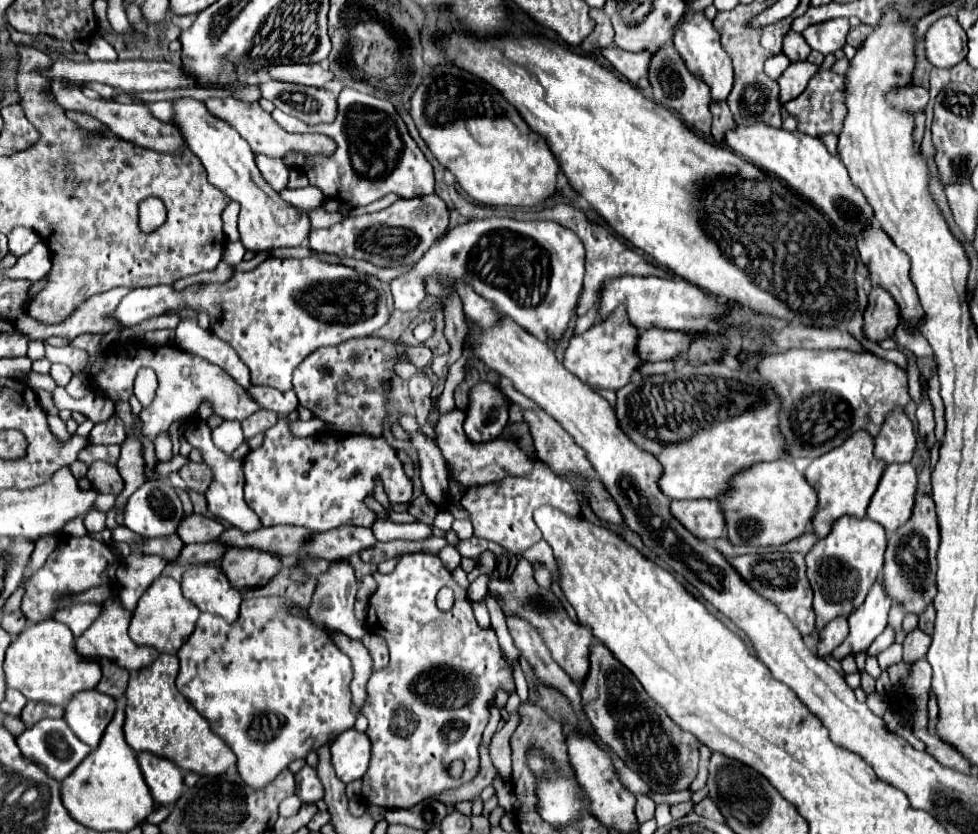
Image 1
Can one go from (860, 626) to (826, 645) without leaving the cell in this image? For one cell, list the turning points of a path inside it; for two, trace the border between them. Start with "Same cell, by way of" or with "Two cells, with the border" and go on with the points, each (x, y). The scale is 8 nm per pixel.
Two cells, with the border (831, 655), (849, 634), (850, 629), (848, 628), (847, 618)

